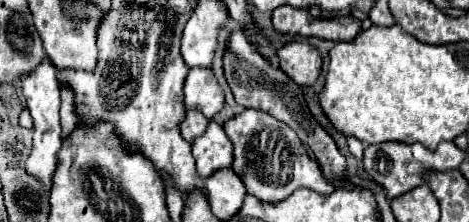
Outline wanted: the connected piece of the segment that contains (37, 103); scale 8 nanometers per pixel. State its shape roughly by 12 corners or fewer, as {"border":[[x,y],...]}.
{"border":[[45,58],[21,78],[33,116],[27,172],[49,192],[61,150],[59,84]]}

